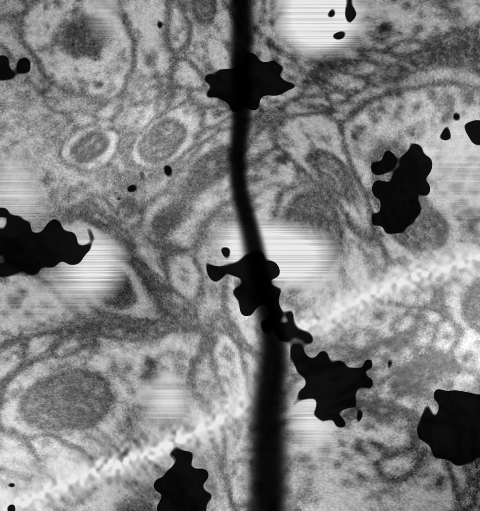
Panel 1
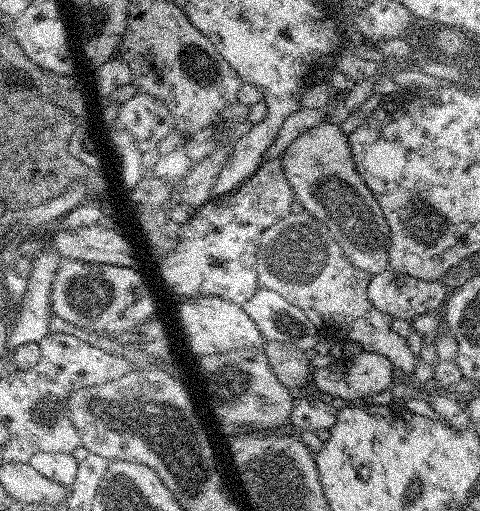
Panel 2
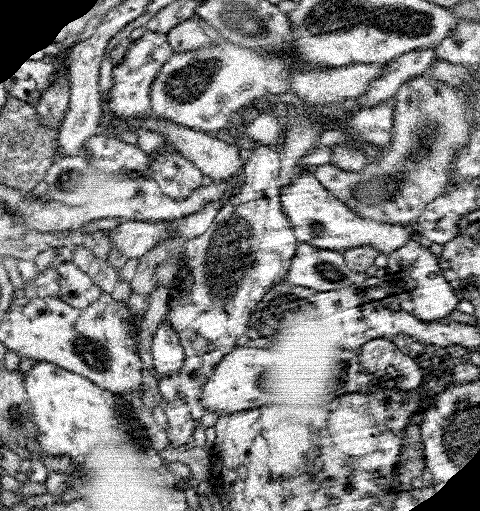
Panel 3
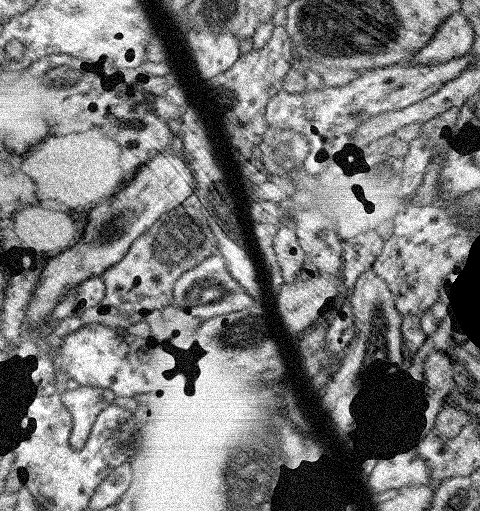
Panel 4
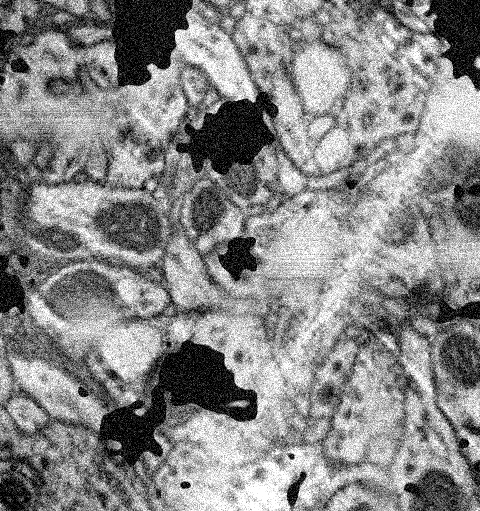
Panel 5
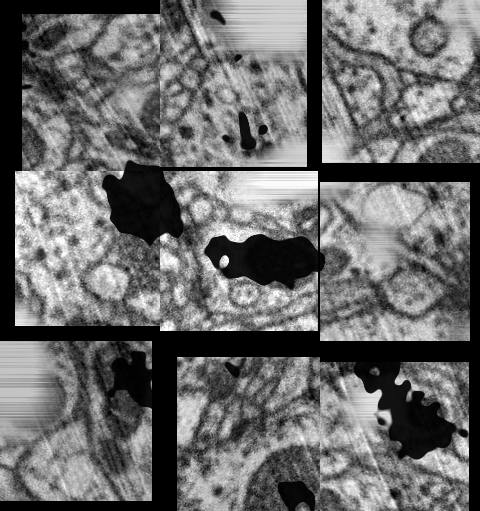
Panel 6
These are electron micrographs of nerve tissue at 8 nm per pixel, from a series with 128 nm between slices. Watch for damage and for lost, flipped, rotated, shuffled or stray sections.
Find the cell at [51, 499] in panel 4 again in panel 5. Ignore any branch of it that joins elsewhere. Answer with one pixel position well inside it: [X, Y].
[23, 91]

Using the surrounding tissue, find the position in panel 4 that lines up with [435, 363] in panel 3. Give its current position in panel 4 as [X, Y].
[44, 323]

